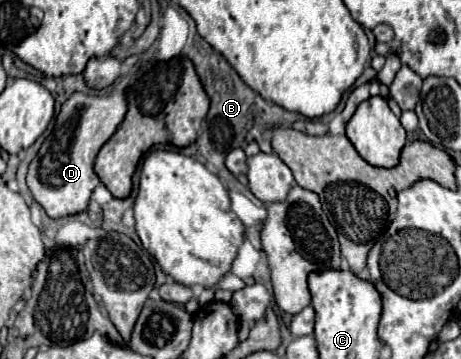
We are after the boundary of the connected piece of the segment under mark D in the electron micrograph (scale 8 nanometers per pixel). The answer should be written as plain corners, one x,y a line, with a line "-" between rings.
119,91
113,95
85,95
73,93
63,105
55,119
51,135
41,145
37,157
31,161
27,173
27,185
35,201
53,219
85,211
93,189
99,185
99,177
93,171
93,161
99,149
117,131
119,123
127,113
127,93

